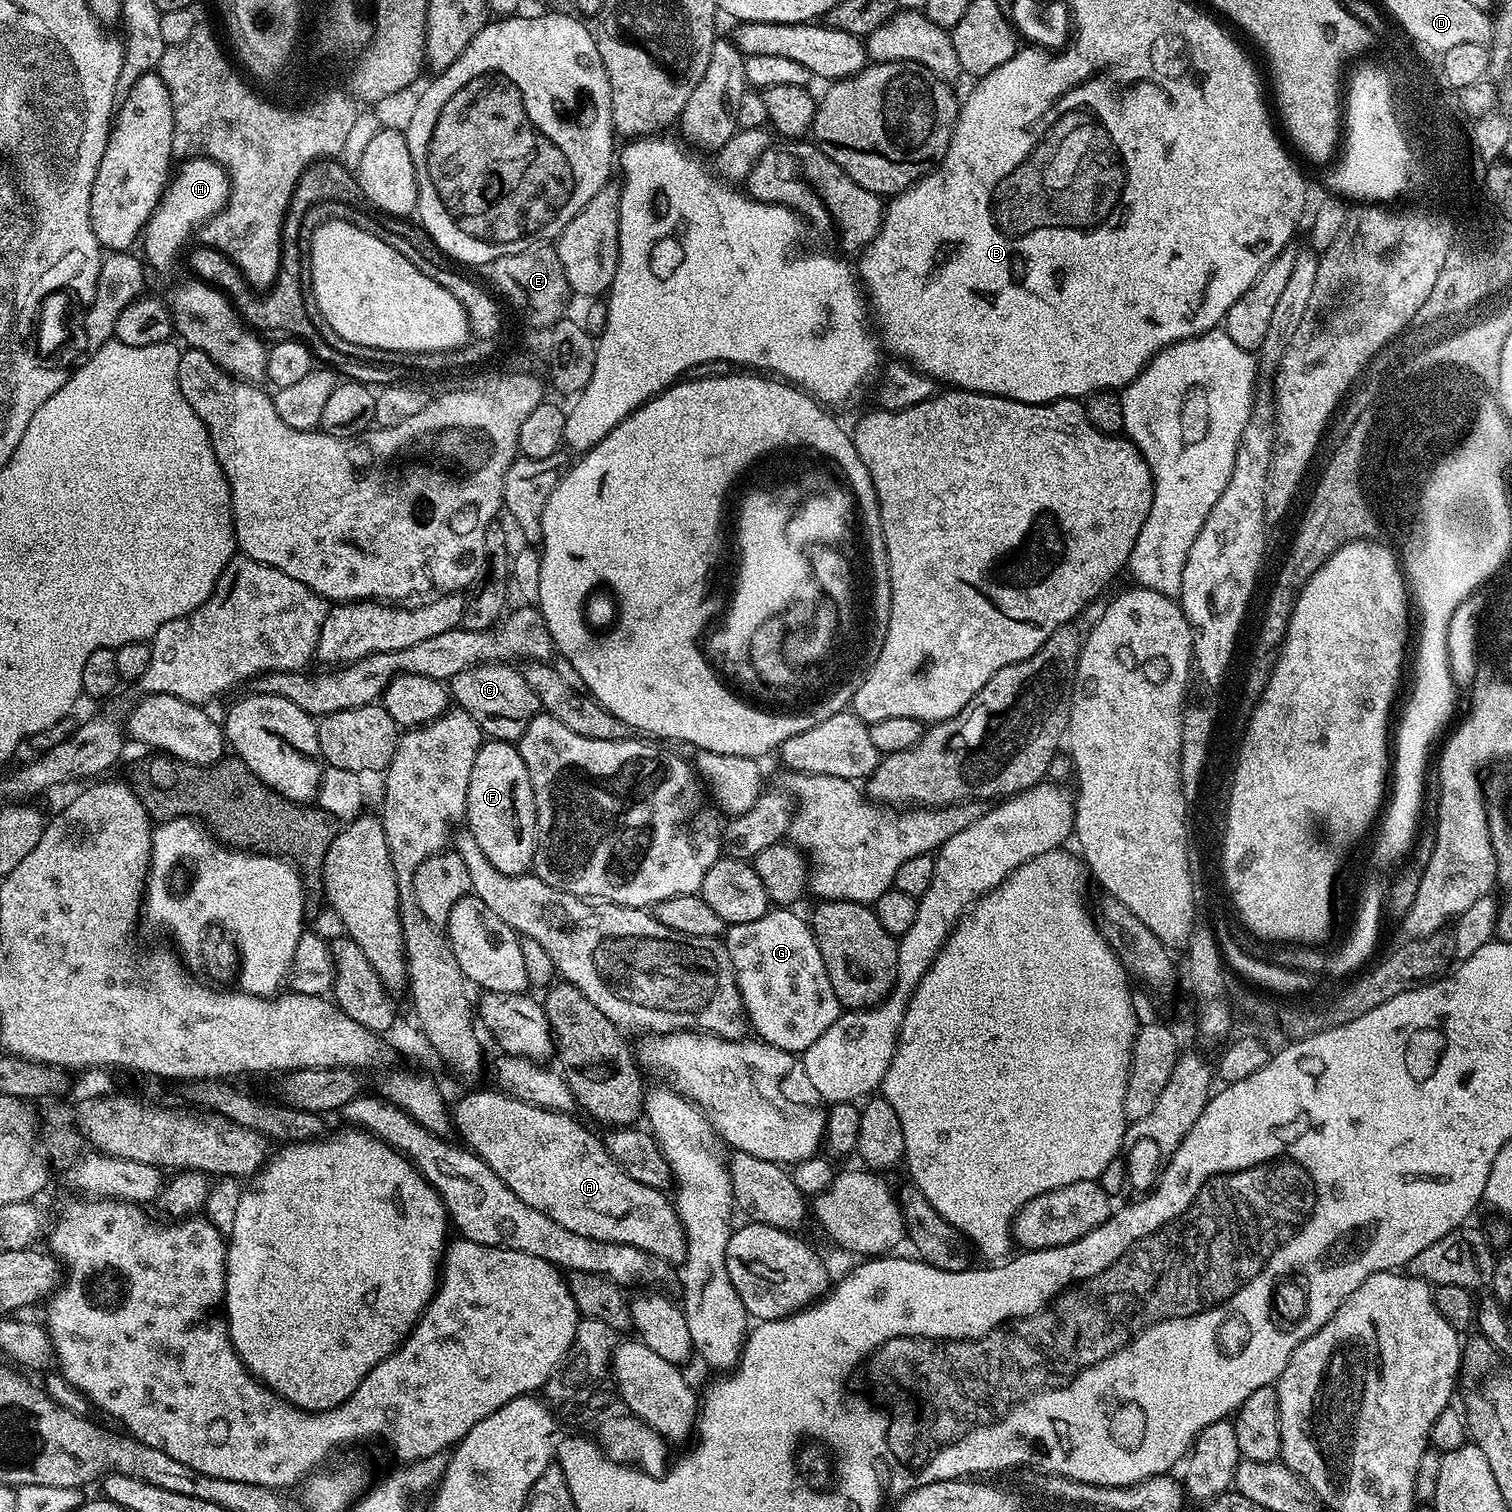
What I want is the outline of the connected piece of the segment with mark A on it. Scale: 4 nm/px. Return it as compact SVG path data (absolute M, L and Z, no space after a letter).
M499 1090L491 1091L472 1092L462 1097L456 1108L454 1104L454 1128L460 1131L459 1139L482 1157L490 1170L494 1170L494 1174L498 1174L498 1178L506 1182L506 1186L526 1202L526 1206L542 1210L542 1214L554 1218L558 1226L566 1226L566 1230L574 1230L586 1238L634 1246L662 1258L667 1264L683 1265L688 1240L684 1237L675 1203L669 1197L667 1200L661 1189L634 1182L634 1178L614 1162L601 1137L583 1128L575 1120L575 1115L527 1104Z

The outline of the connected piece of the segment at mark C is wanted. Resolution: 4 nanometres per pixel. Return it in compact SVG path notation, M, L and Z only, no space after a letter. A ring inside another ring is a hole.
M508 662L475 664L462 670L450 681L450 696L474 718L474 722L478 722L481 733L494 740L518 742L529 720L541 711L538 694L530 690L530 682L526 682L523 671Z

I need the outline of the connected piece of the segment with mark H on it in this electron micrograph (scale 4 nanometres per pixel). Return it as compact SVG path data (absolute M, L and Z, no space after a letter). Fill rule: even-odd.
M188 158L181 164L184 165L181 166L180 173L178 168L175 175L169 179L164 195L160 197L160 205L152 211L152 217L148 219L148 225L142 233L145 241L160 240L160 244L148 244L144 248L143 255L146 260L148 255L149 265L156 264L160 260L162 267L170 267L175 262L176 255L180 251L181 253L185 251L184 243L191 236L193 239L194 229L207 224L213 216L217 216L222 211L228 202L230 177L221 164L216 164L207 158ZM192 227L194 227L193 232Z

